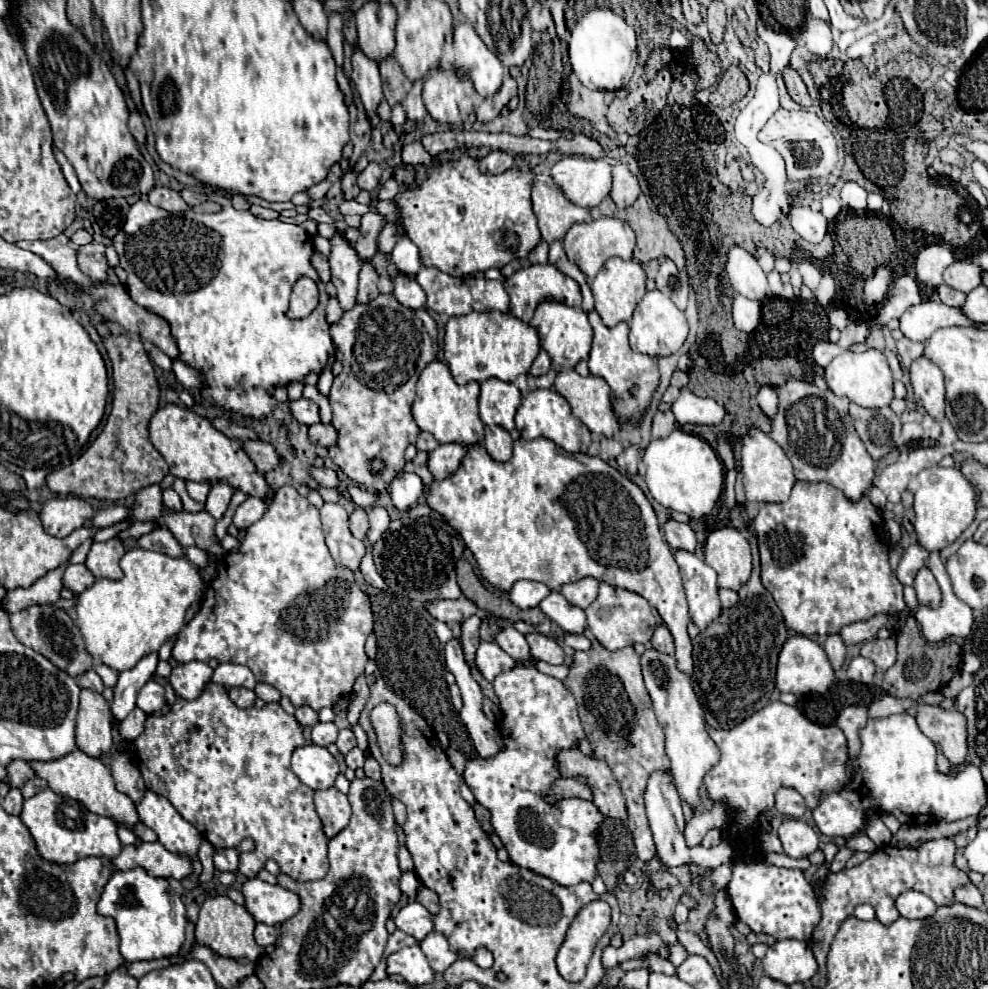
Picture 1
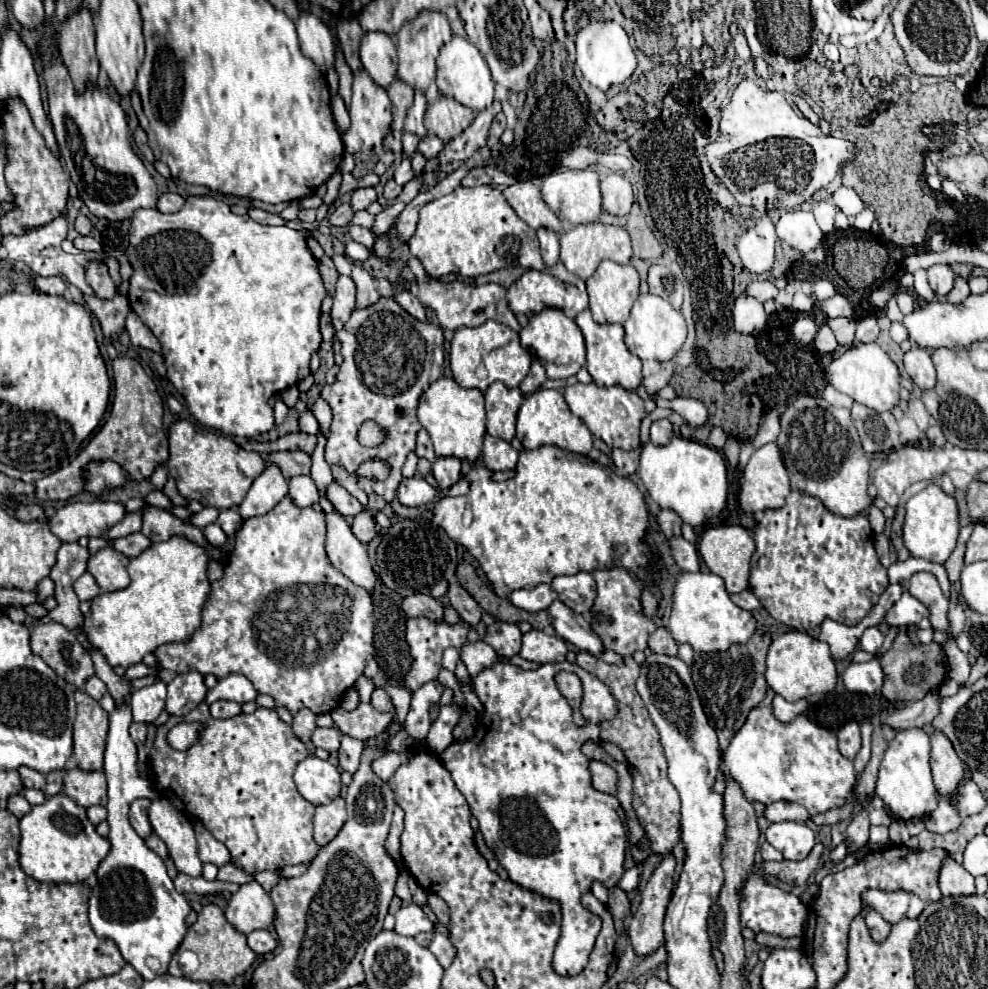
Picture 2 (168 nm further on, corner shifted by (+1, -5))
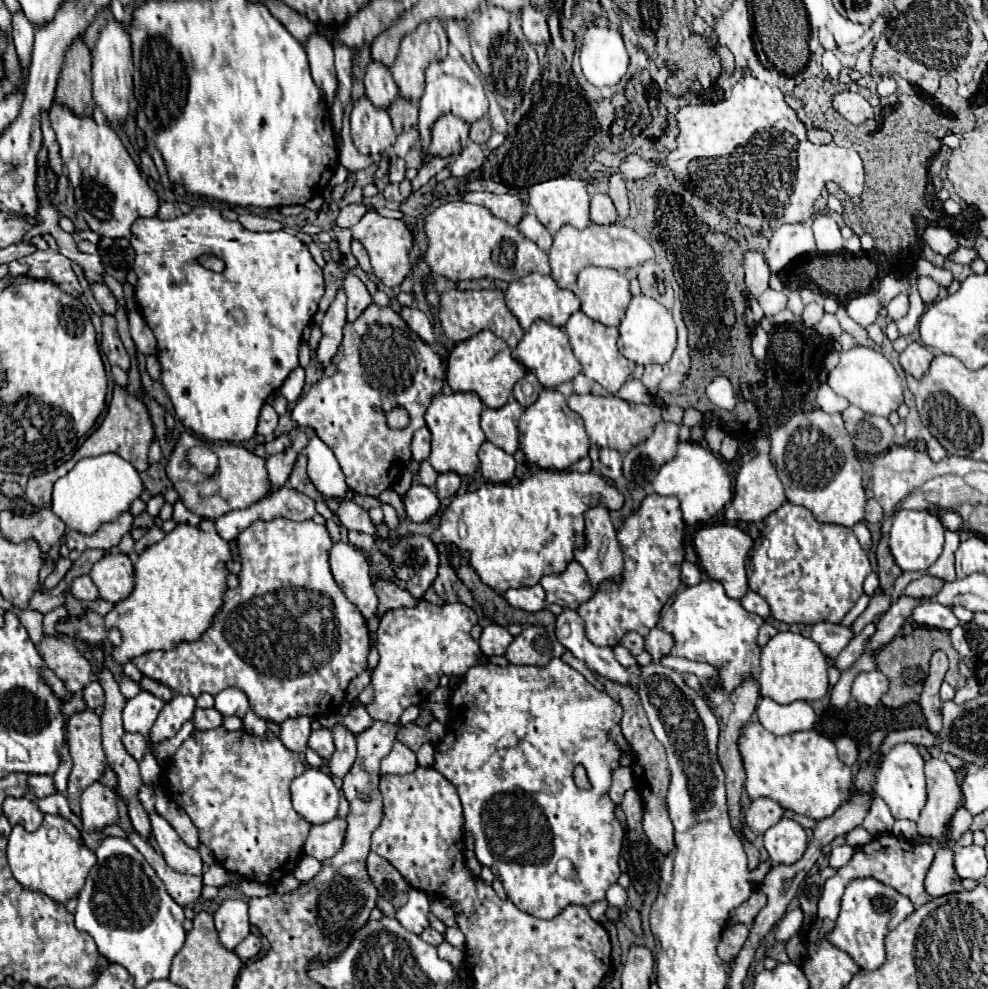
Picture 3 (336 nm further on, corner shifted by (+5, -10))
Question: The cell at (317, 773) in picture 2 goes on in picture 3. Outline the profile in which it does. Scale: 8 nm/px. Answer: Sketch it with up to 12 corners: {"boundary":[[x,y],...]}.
{"boundary":[[308,767],[290,785],[292,805],[312,825],[336,817],[340,791]]}

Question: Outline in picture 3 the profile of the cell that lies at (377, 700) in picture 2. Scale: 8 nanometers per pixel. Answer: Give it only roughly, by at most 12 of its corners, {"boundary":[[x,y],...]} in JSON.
{"boundary":[[424,599],[388,611],[372,675],[376,721],[398,723],[440,675],[480,663],[478,617]]}

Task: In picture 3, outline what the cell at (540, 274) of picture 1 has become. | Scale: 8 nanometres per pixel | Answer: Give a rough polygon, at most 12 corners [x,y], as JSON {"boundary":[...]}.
{"boundary":[[550,275],[508,285],[506,305],[522,329],[536,319],[564,327],[580,309]]}

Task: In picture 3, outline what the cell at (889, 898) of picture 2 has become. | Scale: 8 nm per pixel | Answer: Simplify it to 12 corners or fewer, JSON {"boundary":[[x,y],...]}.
{"boundary":[[876,879],[848,883],[830,943],[862,969],[914,911]]}

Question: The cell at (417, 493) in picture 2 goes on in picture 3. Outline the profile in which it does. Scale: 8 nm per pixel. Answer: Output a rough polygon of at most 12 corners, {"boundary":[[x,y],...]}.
{"boundary":[[414,483],[402,497],[408,519],[428,521],[440,509],[430,487]]}

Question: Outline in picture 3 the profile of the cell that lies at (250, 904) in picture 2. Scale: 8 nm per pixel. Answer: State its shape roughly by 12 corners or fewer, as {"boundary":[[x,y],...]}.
{"boundary":[[224,901],[214,913],[220,943],[234,949],[250,935],[248,903]]}

